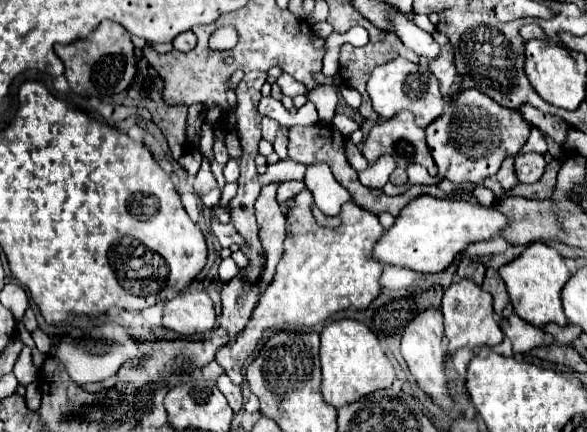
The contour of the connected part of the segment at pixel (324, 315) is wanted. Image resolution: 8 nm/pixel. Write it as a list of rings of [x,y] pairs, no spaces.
[[[303,189],[297,197],[297,207],[287,213],[287,239],[285,253],[277,265],[273,283],[261,295],[261,301],[253,309],[251,319],[239,335],[215,355],[215,361],[225,369],[229,379],[235,385],[243,381],[243,363],[253,355],[255,347],[269,329],[309,329],[317,323],[323,323],[331,315],[345,309],[367,309],[369,303],[379,295],[381,285],[381,263],[371,259],[373,245],[383,235],[379,219],[355,203],[345,203],[341,207],[341,227],[327,229],[317,225],[311,203],[313,197]]]

